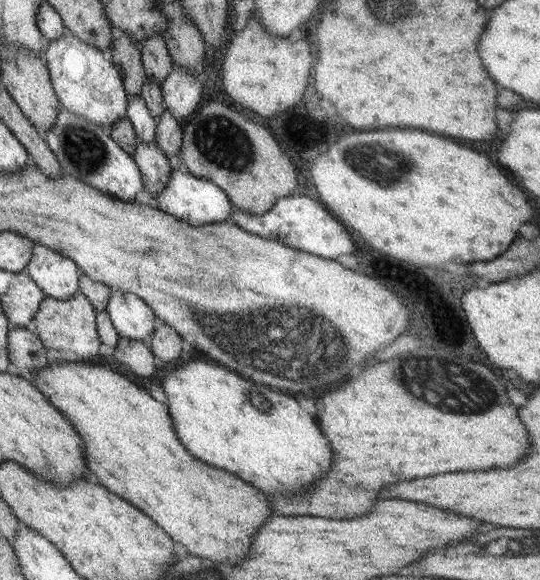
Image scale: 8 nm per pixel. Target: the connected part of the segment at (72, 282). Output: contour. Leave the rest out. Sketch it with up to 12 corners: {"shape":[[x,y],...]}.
{"shape":[[37,243],[24,272],[46,296],[80,291],[77,264]]}

